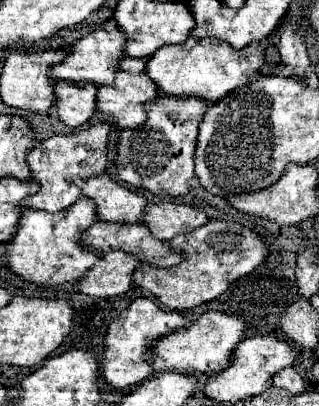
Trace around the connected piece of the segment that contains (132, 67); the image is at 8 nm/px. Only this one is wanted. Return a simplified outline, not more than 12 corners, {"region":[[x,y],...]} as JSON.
{"region":[[126,57],[120,69],[138,73],[146,69],[148,59]]}

